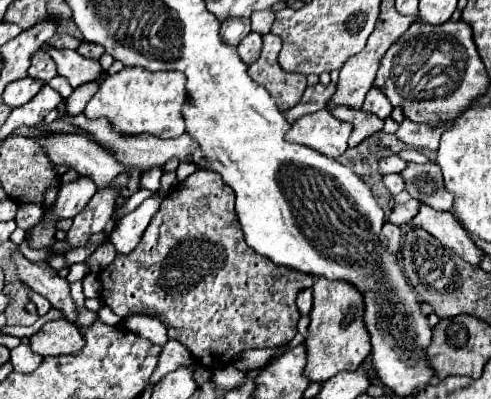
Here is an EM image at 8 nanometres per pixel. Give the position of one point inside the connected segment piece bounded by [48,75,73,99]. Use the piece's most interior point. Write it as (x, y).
(60, 84)

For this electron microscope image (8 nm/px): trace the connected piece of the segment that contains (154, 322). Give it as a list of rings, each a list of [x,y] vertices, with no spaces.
[[[144,313],[128,315],[128,317],[124,317],[124,327],[136,335],[150,339],[156,345],[166,345],[166,341],[168,341],[166,327],[160,323],[158,317],[152,317],[152,315],[144,315]]]

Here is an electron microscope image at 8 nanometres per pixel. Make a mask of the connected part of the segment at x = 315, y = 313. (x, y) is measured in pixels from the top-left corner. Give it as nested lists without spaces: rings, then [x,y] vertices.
[[[316,279],[314,287],[314,307],[310,311],[308,337],[304,341],[308,363],[304,375],[312,383],[324,383],[340,371],[356,371],[362,361],[370,355],[370,339],[364,327],[364,301],[354,287],[348,283],[332,283],[328,279]]]

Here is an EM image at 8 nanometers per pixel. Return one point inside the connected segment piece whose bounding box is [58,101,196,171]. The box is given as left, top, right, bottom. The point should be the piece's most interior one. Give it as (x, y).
(144, 151)

